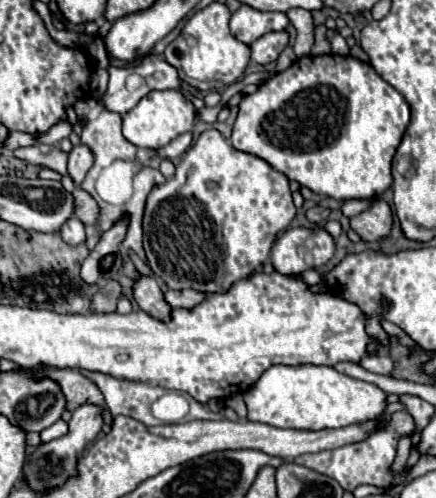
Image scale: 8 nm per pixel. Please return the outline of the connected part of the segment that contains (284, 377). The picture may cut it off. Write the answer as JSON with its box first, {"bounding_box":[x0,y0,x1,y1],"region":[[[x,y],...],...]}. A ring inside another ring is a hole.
{"bounding_box":[244,367,388,431],"region":[[[270,367],[270,371],[244,393],[250,421],[302,431],[340,429],[378,419],[388,405],[386,397],[388,393],[378,385],[352,379],[332,367]]]}

